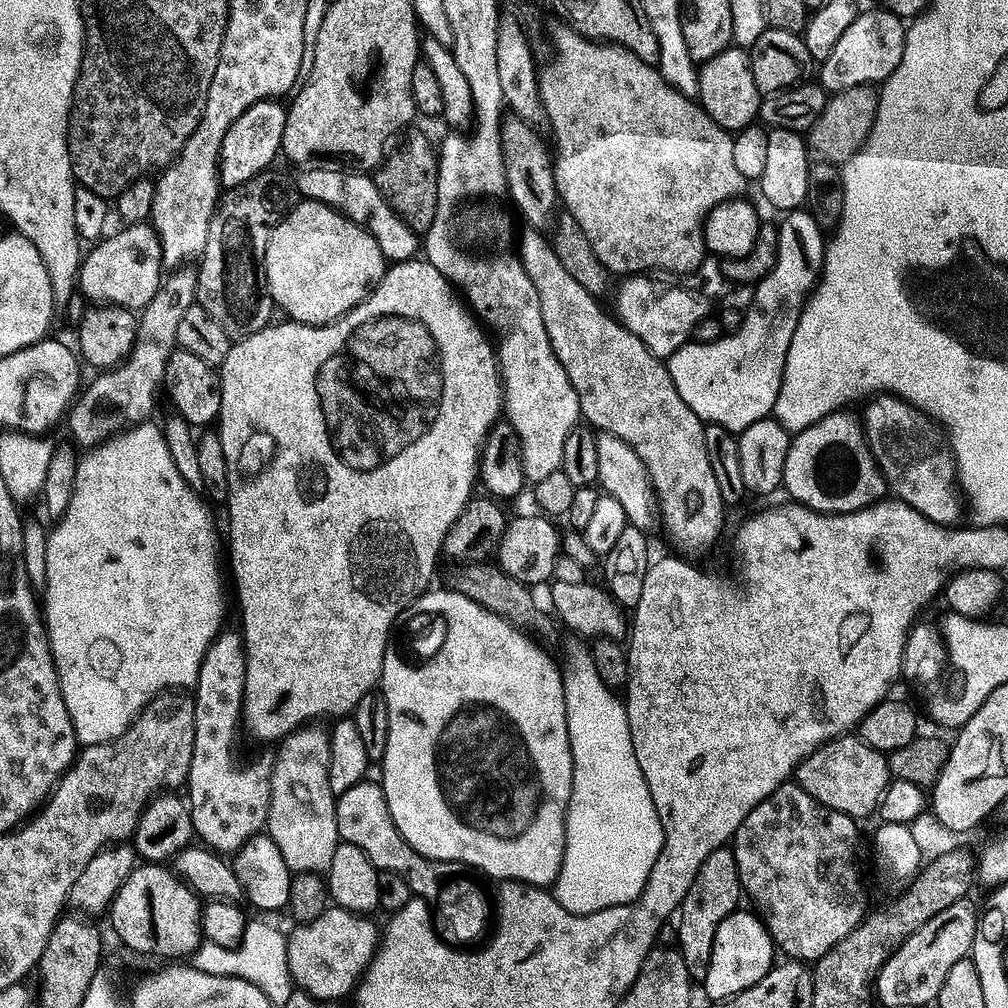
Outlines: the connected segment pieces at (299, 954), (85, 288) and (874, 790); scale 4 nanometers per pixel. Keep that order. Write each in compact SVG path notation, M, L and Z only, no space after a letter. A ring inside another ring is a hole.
M335 906L329 907L322 918L293 929L288 936L288 961L295 987L308 992L316 1000L333 1002L357 991L382 939L381 929L376 929L372 918Z
M149 223L128 226L116 236L97 243L92 253L83 257L78 277L78 292L96 306L143 310L154 301L166 276L164 251L159 234Z
M856 734L840 736L828 744L823 744L814 754L810 754L794 773L795 783L800 785L810 798L835 812L864 822L868 815L877 811L878 805L892 783L894 777L888 769L888 756L875 747L863 744Z

